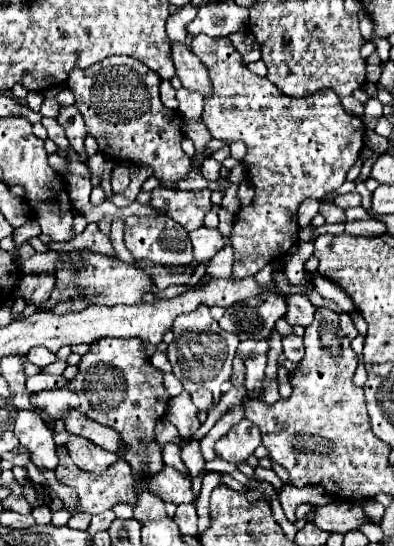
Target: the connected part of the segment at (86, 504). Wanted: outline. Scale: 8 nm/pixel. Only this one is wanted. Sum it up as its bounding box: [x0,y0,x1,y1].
[58,447,136,515]

